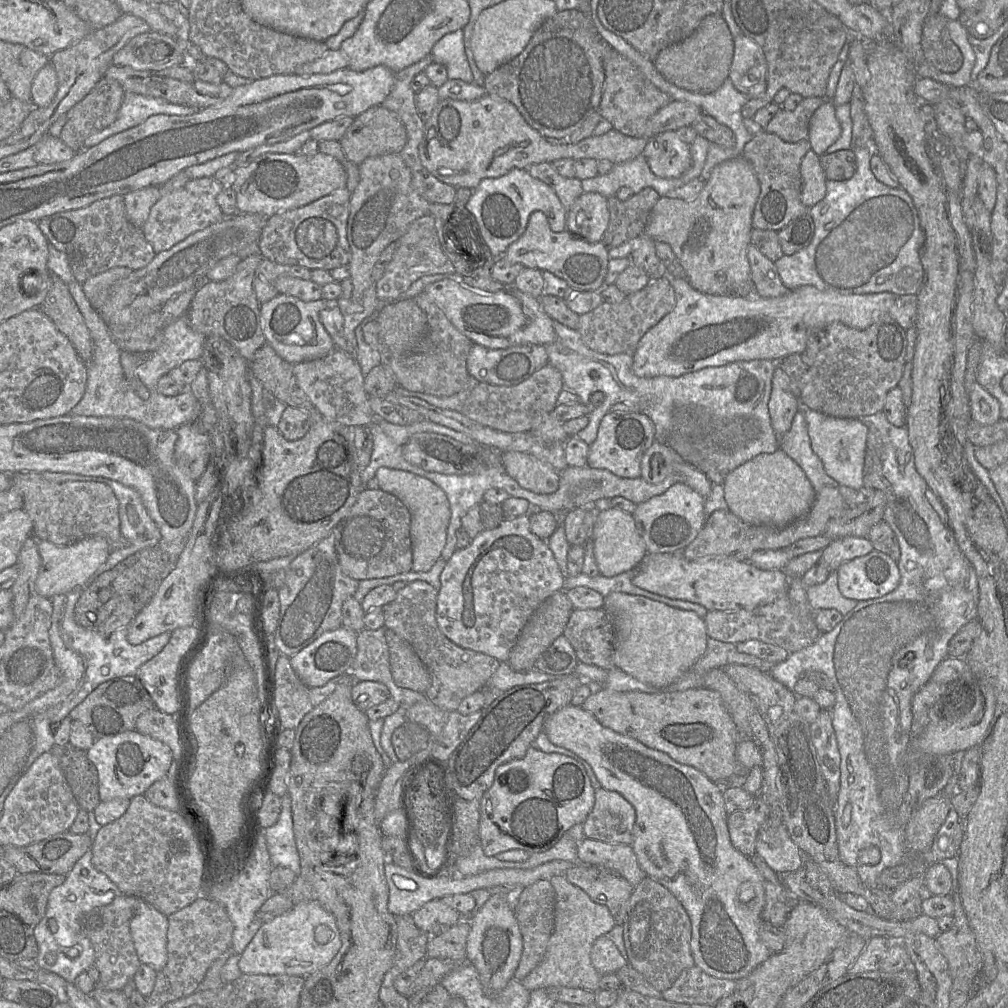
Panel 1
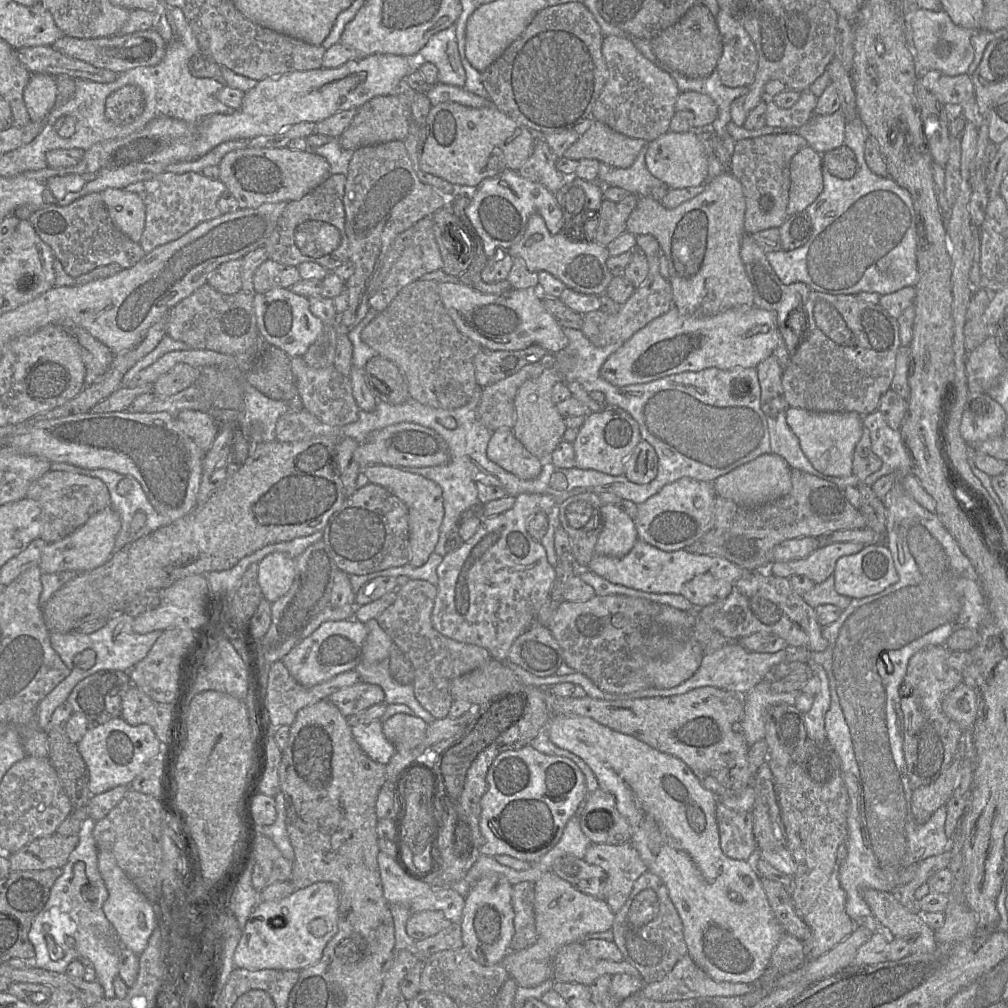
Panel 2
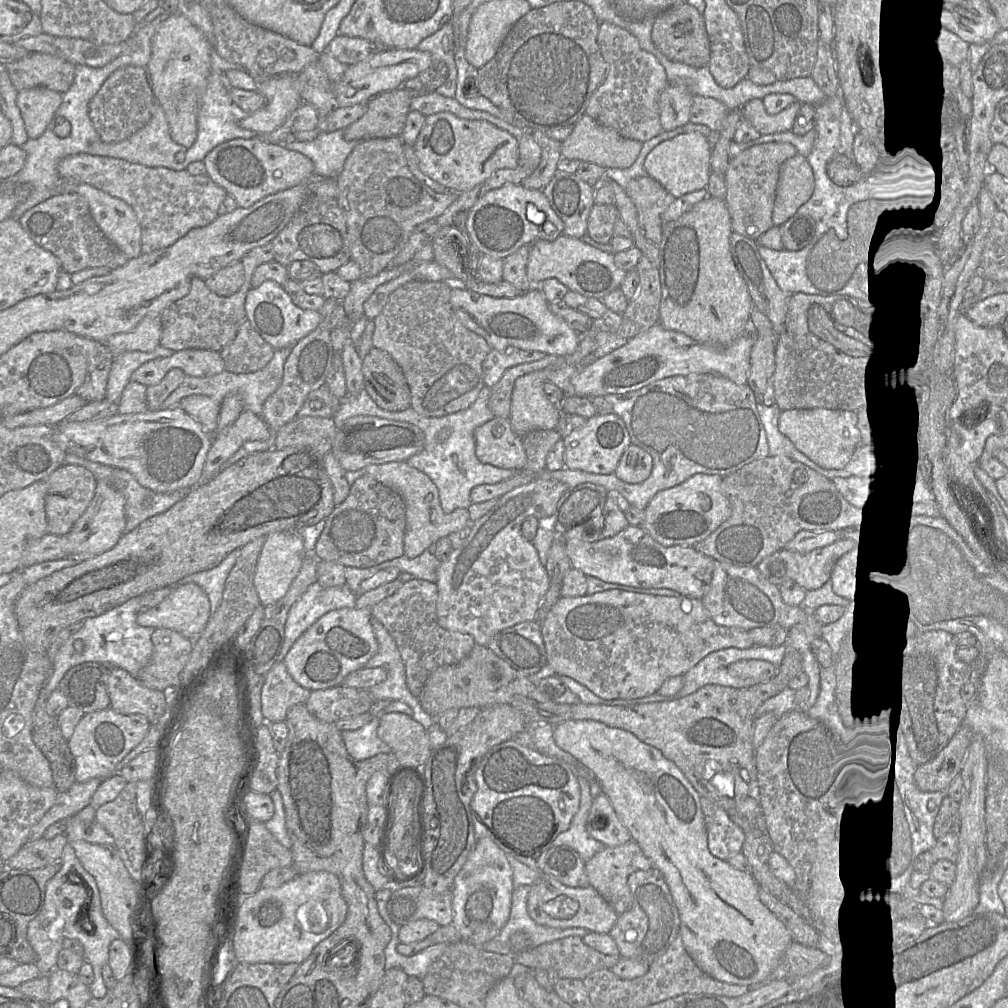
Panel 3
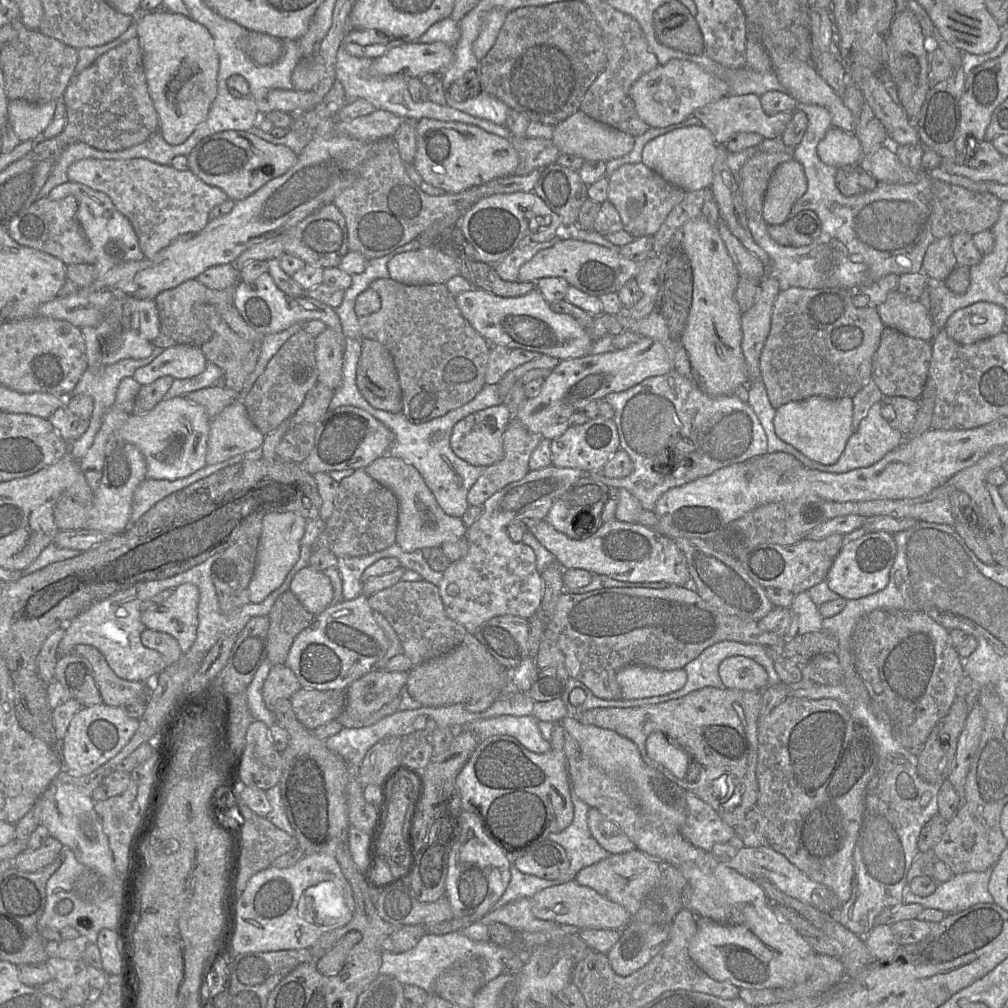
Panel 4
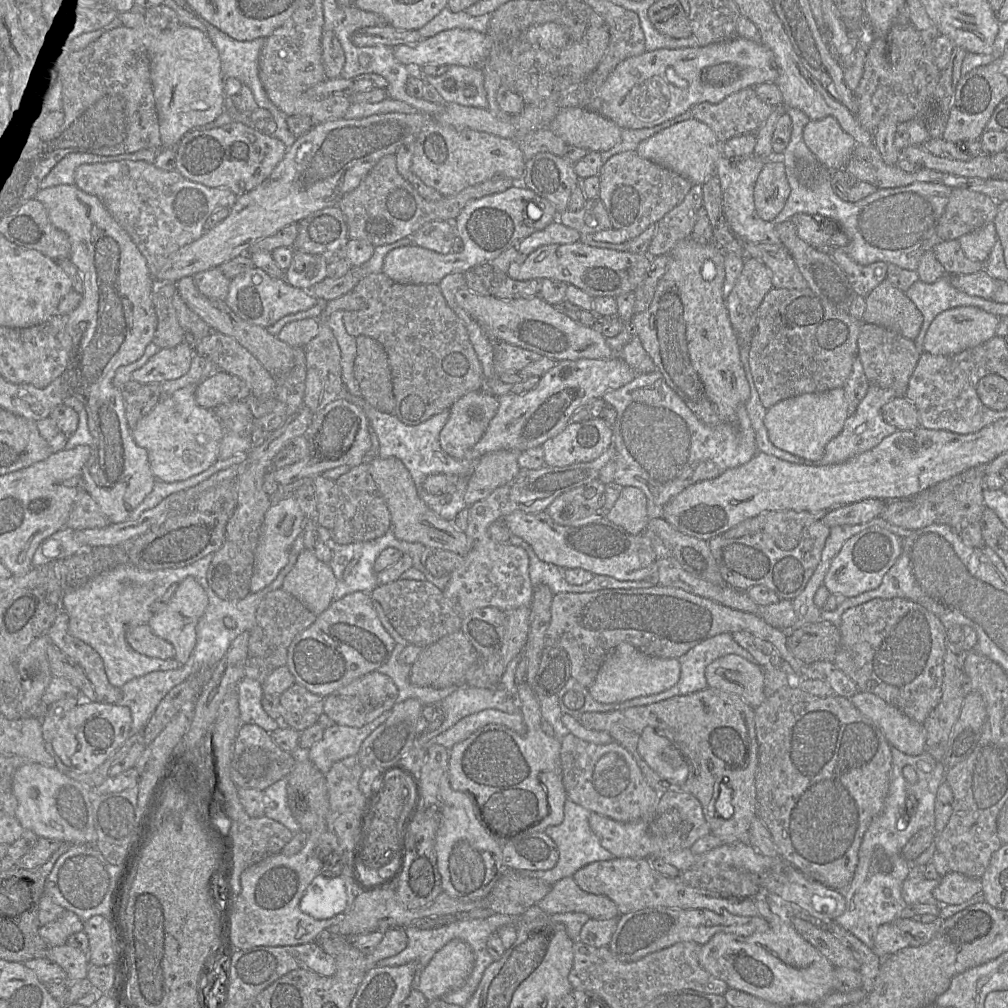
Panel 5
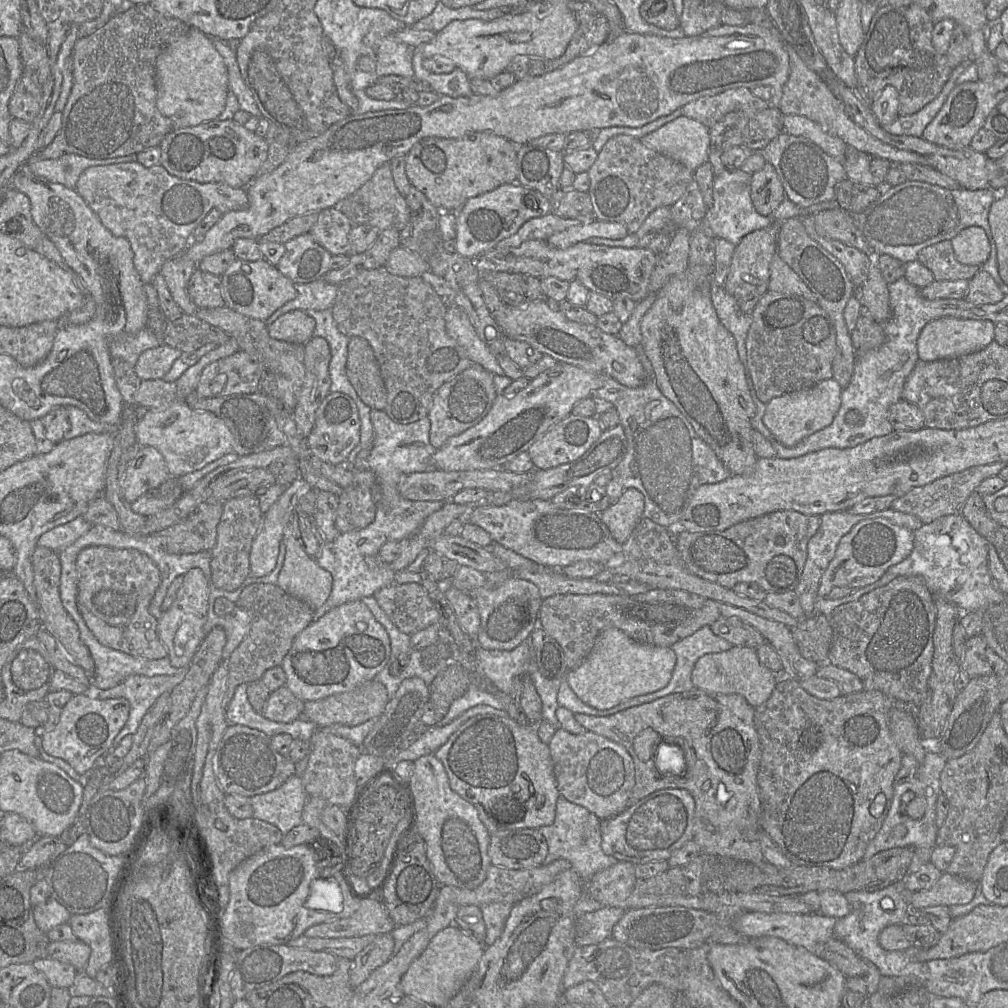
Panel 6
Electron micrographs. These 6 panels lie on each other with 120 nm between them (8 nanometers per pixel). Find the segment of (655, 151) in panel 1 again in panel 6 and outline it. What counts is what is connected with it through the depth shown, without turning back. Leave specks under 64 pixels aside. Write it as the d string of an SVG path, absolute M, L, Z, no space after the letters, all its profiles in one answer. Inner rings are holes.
M680 116L640 139L641 143L693 172L708 162L710 134L701 122Z

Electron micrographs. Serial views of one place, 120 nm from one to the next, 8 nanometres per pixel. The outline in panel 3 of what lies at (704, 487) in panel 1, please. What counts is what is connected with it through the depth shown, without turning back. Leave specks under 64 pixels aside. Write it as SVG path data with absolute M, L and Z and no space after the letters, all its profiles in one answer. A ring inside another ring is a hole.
M631 444L621 456L614 474L624 482L635 484L645 481L650 476L652 468L652 456L642 448Z

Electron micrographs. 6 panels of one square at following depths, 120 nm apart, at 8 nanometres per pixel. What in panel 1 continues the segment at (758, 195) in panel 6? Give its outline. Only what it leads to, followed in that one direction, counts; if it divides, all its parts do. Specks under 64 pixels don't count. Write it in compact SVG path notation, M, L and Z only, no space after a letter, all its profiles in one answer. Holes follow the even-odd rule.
M812 149L809 150L801 162L802 203L811 208L826 195L826 176L820 163L820 156Z

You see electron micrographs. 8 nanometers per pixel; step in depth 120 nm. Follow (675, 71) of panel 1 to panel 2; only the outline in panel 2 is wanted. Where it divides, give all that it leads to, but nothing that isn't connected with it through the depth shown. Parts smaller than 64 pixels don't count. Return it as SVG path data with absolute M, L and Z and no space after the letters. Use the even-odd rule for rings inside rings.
M704 5L692 6L676 24L656 35L651 46L662 63L688 78L704 78L712 74L723 50L716 18Z

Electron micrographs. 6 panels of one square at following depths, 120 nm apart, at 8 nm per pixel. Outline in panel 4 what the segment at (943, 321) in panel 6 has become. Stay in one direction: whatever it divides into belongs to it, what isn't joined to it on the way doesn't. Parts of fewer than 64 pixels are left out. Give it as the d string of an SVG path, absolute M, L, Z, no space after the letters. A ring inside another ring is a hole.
M976 302L951 314L944 330L957 343L969 345L1003 331L1004 320L1005 308L991 302Z

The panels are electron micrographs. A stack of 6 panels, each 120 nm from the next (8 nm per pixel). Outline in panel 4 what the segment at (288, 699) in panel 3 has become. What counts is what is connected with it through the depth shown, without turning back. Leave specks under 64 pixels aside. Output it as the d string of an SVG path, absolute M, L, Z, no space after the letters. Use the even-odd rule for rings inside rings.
M285 664L273 665L262 687L263 701L270 711L277 700L290 699L301 688L301 684L289 667Z

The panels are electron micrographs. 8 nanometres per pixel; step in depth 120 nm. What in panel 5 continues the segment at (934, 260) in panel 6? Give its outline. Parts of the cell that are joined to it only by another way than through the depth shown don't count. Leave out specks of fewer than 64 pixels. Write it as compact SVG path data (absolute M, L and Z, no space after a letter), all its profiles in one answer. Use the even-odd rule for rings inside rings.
M958 240L941 241L932 250L948 275L968 275L984 268L984 263L967 258Z

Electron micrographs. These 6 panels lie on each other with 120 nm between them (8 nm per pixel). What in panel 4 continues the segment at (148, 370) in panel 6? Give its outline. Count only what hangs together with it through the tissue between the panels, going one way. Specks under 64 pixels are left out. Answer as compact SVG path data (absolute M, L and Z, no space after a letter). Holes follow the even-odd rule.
M180 344L163 349L152 362L135 370L131 376L141 386L163 376L185 379L202 373L208 361L200 347Z

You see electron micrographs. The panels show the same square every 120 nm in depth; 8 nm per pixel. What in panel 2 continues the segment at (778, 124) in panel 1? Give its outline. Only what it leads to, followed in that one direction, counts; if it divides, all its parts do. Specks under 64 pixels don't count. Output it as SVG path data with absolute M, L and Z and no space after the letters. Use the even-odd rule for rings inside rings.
M801 92L799 100L789 109L781 108L772 99L765 98L767 104L766 125L796 132L814 115L818 97L812 92Z

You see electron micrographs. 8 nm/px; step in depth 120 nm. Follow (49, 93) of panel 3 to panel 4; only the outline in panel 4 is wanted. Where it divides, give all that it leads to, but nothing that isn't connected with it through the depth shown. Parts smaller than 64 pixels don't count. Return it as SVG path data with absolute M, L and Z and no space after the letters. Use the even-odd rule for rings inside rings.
M9 100L8 124L22 141L40 137L54 119L56 101L31 103L25 100Z

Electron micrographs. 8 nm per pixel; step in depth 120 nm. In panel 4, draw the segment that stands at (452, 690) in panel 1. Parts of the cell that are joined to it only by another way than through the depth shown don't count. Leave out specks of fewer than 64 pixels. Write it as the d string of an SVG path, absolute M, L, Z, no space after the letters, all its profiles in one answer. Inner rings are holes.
M400 580L393 586L368 597L368 603L373 611L379 612L391 625L401 643L403 654L410 659L413 666L450 652L468 633L463 625L447 616L438 586L424 580L414 582Z

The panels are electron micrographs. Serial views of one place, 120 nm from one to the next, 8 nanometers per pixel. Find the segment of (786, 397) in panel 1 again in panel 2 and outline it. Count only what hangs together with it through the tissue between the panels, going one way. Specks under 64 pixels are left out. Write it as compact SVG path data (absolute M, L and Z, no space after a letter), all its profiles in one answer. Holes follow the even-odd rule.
M774 355L756 366L761 387L761 408L766 416L776 416L790 407L782 387L783 370Z

